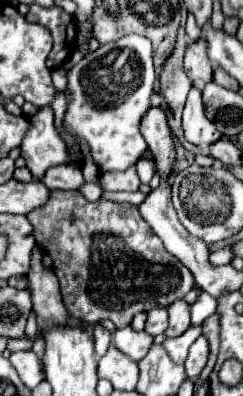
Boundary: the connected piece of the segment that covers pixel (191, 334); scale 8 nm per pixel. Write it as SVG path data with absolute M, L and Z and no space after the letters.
M190 325L184 335L176 337L176 339L166 339L166 341L164 341L164 347L168 349L170 357L172 357L176 363L184 363L190 345L192 345L200 335L202 335L202 325Z

